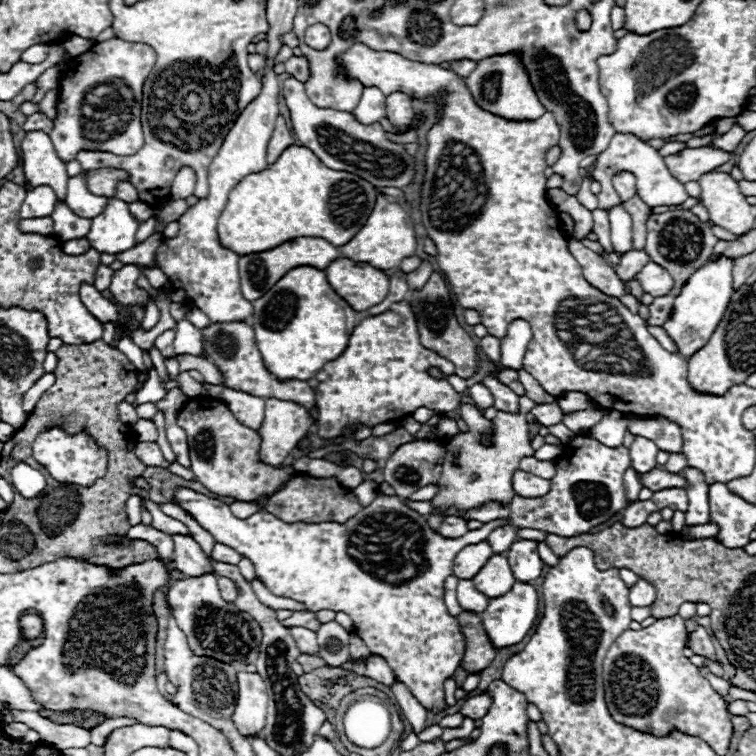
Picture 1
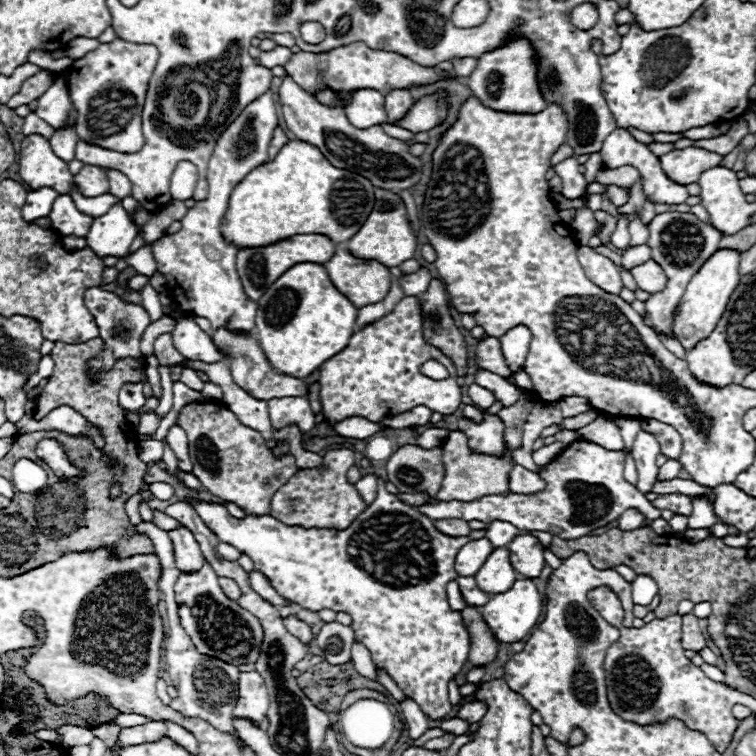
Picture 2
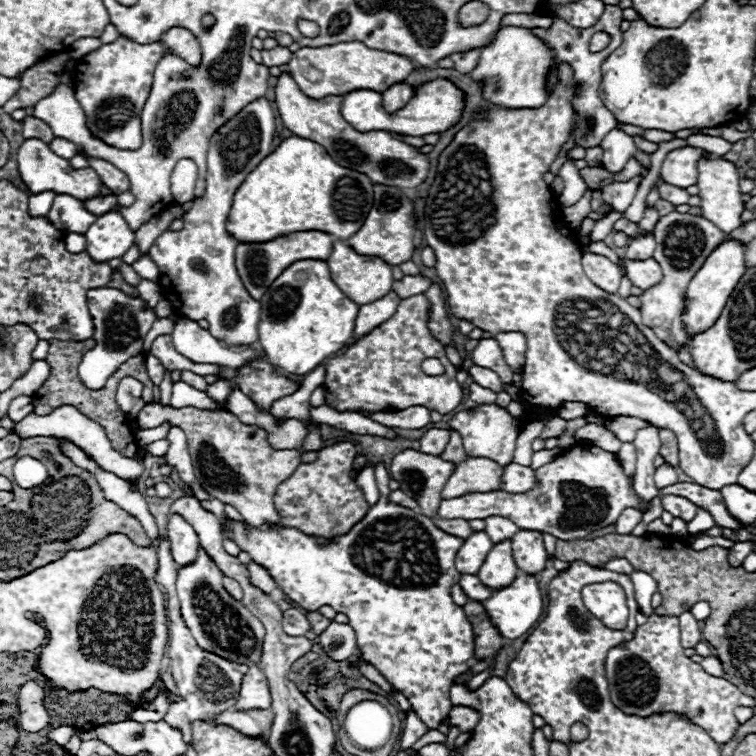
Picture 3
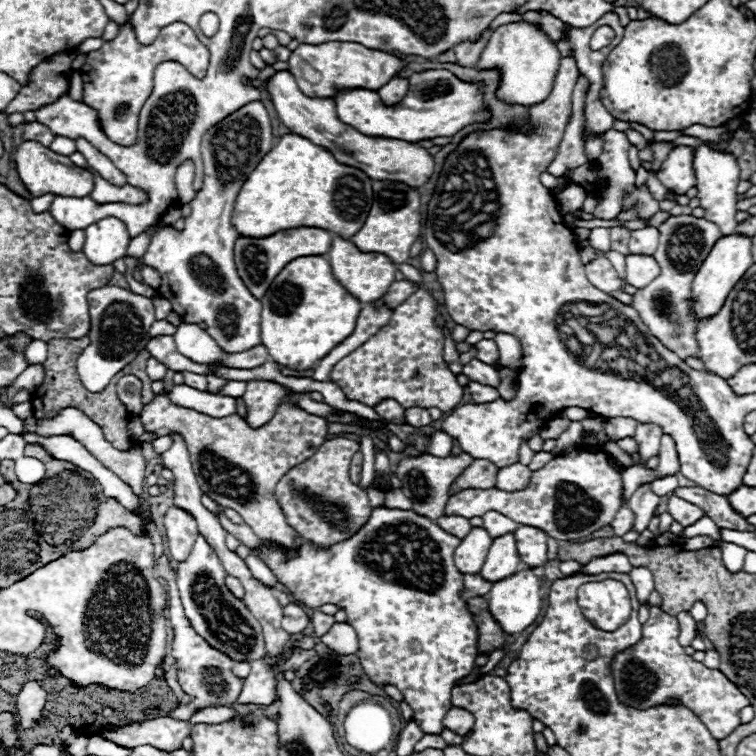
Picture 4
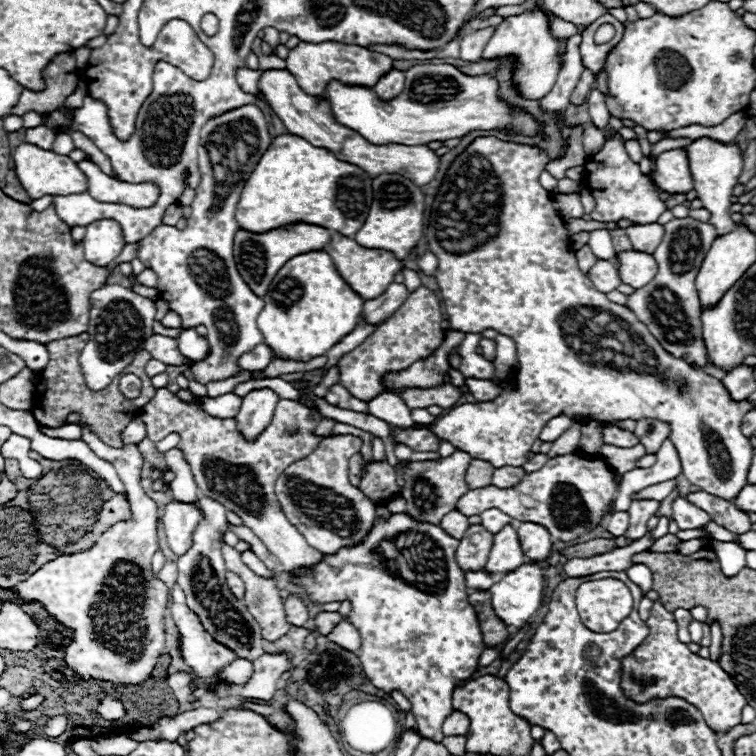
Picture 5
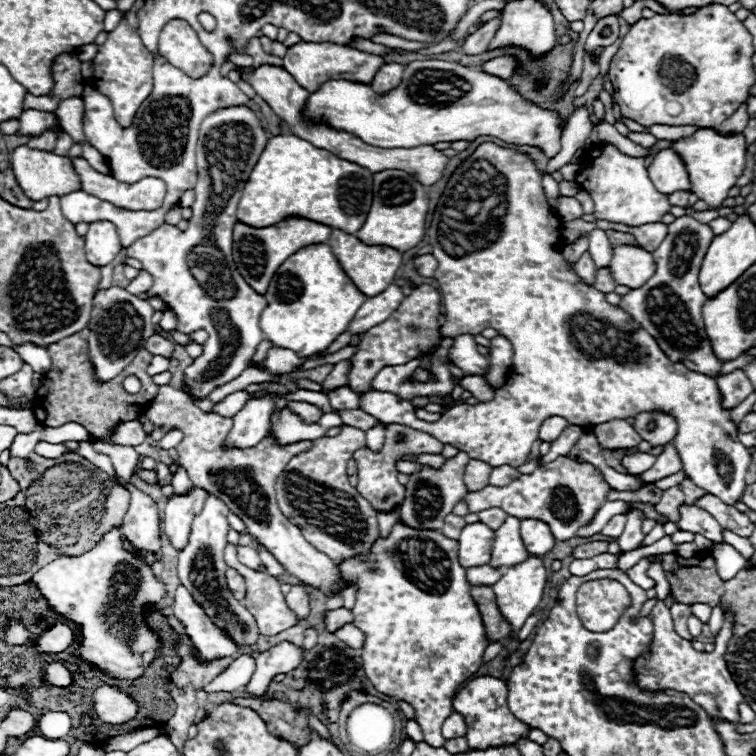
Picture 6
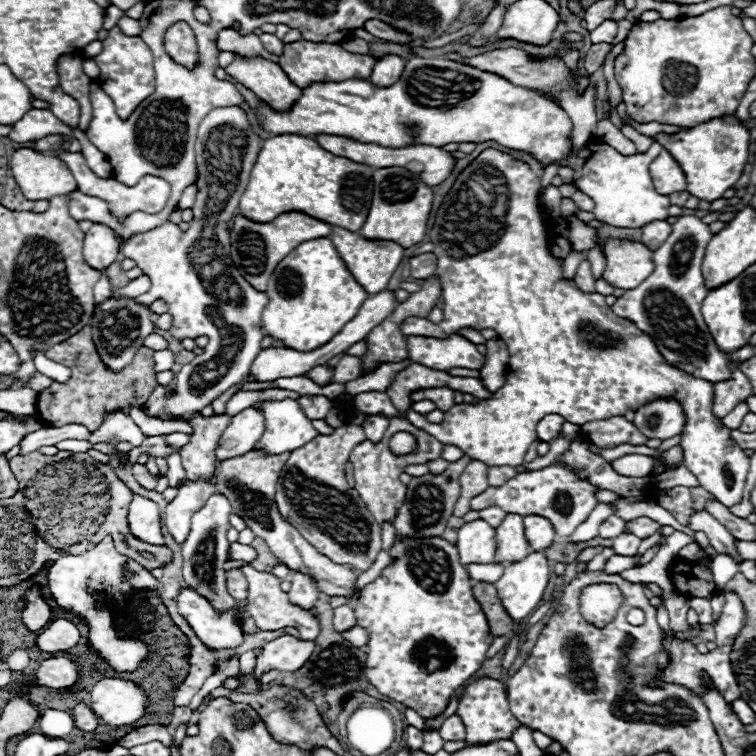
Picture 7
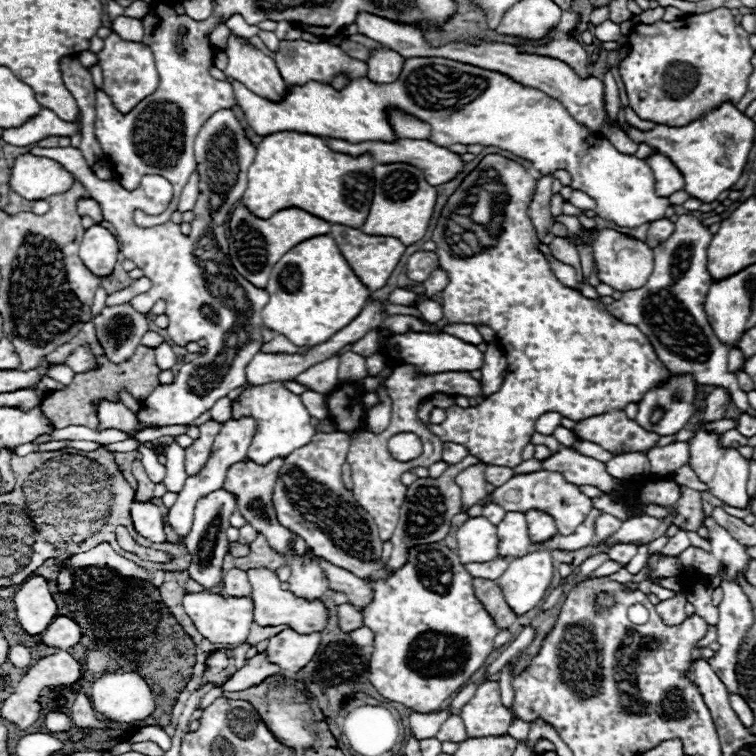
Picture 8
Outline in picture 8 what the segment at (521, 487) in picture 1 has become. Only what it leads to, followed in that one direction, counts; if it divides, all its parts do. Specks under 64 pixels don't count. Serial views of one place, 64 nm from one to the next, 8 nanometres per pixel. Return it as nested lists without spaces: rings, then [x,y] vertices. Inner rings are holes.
[[[486,466],[486,482],[492,486],[502,486],[506,484],[510,478],[514,476],[514,468],[506,468],[506,466]]]

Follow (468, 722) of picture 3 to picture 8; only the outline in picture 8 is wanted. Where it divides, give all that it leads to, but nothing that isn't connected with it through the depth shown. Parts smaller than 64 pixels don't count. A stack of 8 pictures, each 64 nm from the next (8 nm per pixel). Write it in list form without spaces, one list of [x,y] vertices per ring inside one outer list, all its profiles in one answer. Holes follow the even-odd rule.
[[[450,716],[444,724],[442,724],[442,728],[440,728],[440,732],[436,734],[436,738],[440,740],[440,742],[446,742],[446,740],[450,740],[450,742],[464,742],[468,736],[466,736],[466,728],[464,728],[464,724],[462,724],[462,718],[460,716]]]

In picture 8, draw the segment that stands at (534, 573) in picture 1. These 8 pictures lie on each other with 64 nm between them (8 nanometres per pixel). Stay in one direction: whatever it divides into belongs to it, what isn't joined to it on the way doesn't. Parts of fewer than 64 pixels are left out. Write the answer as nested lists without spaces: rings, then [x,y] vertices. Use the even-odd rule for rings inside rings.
[[[530,510],[530,514],[526,514],[526,522],[528,522],[528,534],[530,534],[532,544],[542,544],[548,538],[554,538],[556,534],[554,520],[548,514]]]

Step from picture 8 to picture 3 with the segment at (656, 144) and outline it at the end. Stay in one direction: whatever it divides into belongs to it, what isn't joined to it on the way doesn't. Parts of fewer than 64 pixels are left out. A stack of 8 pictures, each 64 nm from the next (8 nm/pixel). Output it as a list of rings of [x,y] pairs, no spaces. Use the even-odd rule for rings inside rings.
[[[716,158],[716,160],[704,160],[698,162],[698,188],[700,188],[700,208],[702,208],[702,216],[706,220],[710,220],[714,226],[718,226],[724,234],[730,234],[734,232],[738,226],[742,226],[744,222],[740,220],[740,214],[746,210],[744,208],[744,200],[742,200],[742,192],[740,192],[740,186],[738,186],[738,172],[734,168],[732,162],[728,160],[722,160],[722,158]]]

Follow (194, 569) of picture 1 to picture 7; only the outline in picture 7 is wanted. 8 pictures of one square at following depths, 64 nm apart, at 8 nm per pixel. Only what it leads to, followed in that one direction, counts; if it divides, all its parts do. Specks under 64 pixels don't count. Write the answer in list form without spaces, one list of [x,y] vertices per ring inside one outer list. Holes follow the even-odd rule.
[[[186,482],[176,498],[164,510],[164,526],[172,534],[172,538],[182,544],[190,532],[190,518],[198,512],[206,498],[214,494],[214,486],[208,482]]]

